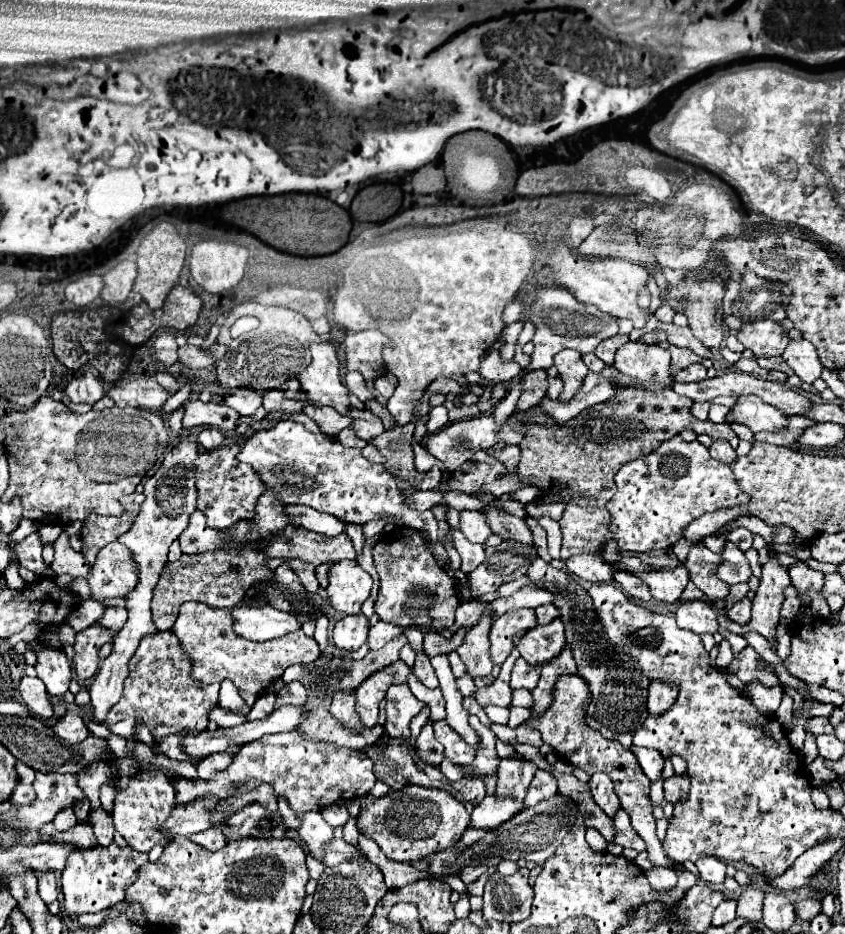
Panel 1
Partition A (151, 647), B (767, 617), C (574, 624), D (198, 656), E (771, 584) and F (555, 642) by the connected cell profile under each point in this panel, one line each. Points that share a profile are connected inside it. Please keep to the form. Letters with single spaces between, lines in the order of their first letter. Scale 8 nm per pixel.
A
B E
C
D
F

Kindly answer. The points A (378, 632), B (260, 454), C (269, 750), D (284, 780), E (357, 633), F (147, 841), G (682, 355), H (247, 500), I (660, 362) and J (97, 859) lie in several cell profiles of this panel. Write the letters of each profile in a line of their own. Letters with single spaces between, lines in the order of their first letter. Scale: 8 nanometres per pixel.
A
B
C D
E
F
G
H
I
J

